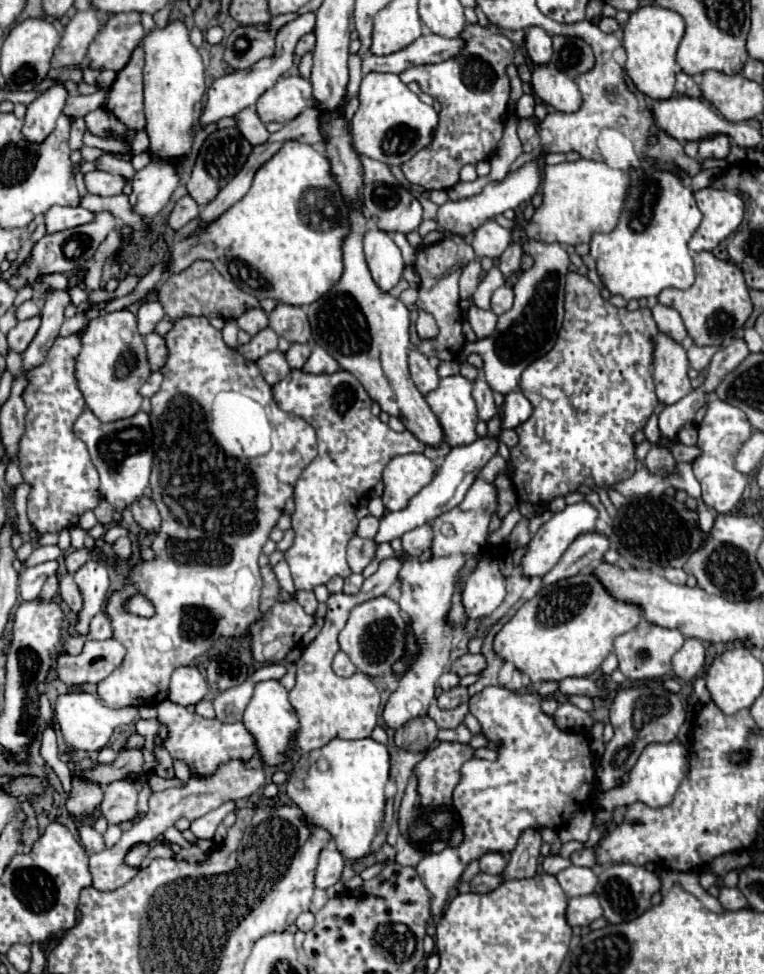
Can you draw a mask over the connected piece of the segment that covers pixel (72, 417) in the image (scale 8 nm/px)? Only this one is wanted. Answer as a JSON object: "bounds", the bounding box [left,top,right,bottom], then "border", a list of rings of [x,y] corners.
{"bounds":[18,333,102,535],"border":[[[78,333],[58,337],[46,355],[46,361],[28,373],[30,385],[24,391],[28,413],[18,459],[24,483],[30,485],[28,521],[38,535],[60,533],[62,529],[72,527],[72,517],[80,517],[84,511],[94,509],[102,499],[98,491],[98,471],[90,461],[84,441],[80,441],[72,431],[76,419],[86,409],[86,401],[78,389],[74,373],[74,355],[78,353]]]}

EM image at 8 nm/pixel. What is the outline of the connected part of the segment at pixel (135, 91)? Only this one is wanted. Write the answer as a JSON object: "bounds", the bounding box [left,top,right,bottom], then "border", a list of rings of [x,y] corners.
{"bounds":[106,47,146,129],"border":[[[142,47],[134,49],[130,61],[124,69],[118,71],[116,81],[112,83],[106,109],[110,109],[118,119],[130,129],[142,129],[146,125],[144,117],[144,99],[142,99],[142,67],[144,51]]]}

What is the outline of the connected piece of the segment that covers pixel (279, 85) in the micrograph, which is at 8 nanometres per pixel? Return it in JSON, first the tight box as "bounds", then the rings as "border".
{"bounds":[256,75,314,123],"border":[[[284,75],[270,87],[256,103],[256,111],[264,123],[278,121],[286,123],[300,115],[306,107],[314,103],[312,85],[310,81],[302,79],[300,75],[290,77]]]}

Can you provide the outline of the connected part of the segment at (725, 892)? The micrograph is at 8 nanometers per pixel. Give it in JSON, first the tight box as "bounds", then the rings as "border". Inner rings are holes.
{"bounds":[718,887,746,911],"border":[[[722,887],[720,889],[720,895],[718,895],[718,901],[728,911],[738,911],[738,909],[744,909],[746,907],[746,899],[744,899],[744,895],[736,887],[734,889]]]}

